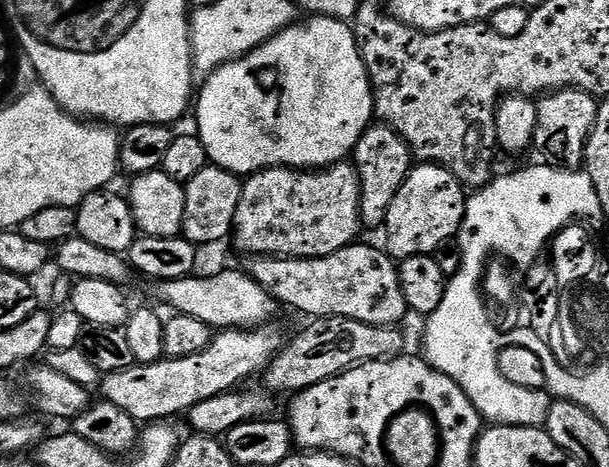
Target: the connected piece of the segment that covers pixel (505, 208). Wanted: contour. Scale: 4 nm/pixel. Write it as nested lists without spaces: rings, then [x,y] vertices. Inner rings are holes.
[[[548,162],[540,163],[544,164],[536,164],[533,168],[520,168],[517,172],[510,173],[509,176],[497,175],[489,180],[484,187],[475,189],[467,197],[464,221],[458,233],[460,267],[447,281],[442,306],[438,306],[438,310],[434,310],[431,316],[427,317],[425,324],[428,325],[424,328],[423,359],[442,374],[449,376],[463,390],[466,398],[470,398],[470,402],[474,402],[480,417],[492,426],[535,428],[543,425],[550,403],[549,397],[544,397],[544,394],[519,388],[514,386],[514,382],[506,382],[506,378],[502,378],[502,370],[498,370],[498,358],[506,341],[498,338],[493,317],[488,308],[484,309],[484,304],[491,305],[494,300],[493,292],[488,293],[494,288],[491,281],[494,276],[493,271],[497,269],[497,273],[500,274],[511,271],[519,273],[521,270],[531,269],[533,266],[533,264],[522,264],[522,262],[540,262],[540,248],[544,248],[544,252],[548,252],[548,230],[552,232],[552,226],[556,226],[556,220],[570,218],[570,210],[555,210],[559,204],[564,204],[571,198],[572,192],[568,189],[568,184],[576,192],[586,188],[586,176],[583,171],[569,171],[563,166],[553,166]],[[499,244],[516,244],[510,250],[510,256],[518,258],[518,264],[512,264],[511,259],[508,258],[502,261],[496,257],[500,252]]]

